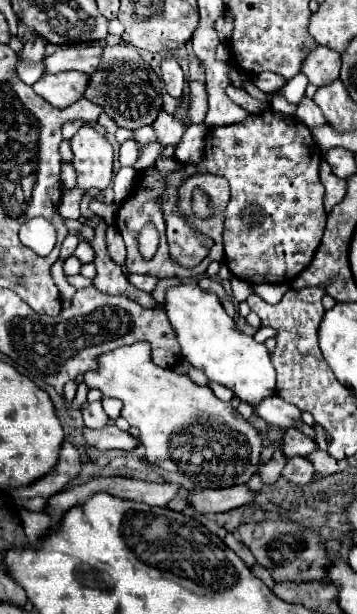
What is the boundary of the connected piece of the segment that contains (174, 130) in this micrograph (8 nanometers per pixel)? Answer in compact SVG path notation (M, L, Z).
M165 110L159 112L159 118L153 122L153 128L157 132L157 138L161 144L179 144L185 130L187 130L187 124L173 118L171 114L167 114Z

